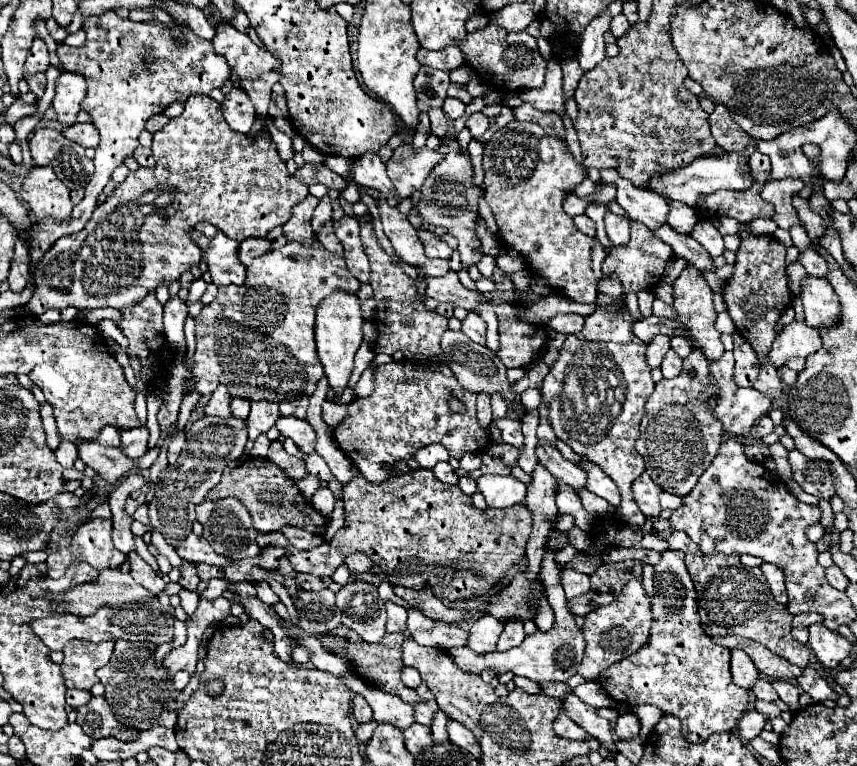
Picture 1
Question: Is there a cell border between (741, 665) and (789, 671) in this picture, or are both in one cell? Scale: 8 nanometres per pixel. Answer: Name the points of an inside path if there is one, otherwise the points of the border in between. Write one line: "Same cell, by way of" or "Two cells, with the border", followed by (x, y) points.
Two cells, with the border (731, 650), (741, 649), (745, 651), (754, 662), (754, 665), (756, 665), (761, 676)

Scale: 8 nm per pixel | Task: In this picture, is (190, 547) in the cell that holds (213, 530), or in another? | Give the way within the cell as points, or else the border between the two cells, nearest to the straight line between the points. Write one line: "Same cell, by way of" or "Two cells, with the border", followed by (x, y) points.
Two cells, with the border (203, 536), (204, 539), (208, 540), (208, 543), (211, 543), (212, 549), (215, 549), (216, 553), (228, 556), (230, 559), (233, 560)

